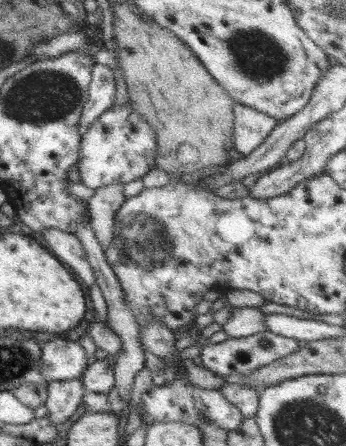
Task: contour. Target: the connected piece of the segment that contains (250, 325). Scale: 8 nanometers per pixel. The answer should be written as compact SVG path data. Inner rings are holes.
M244 306L235 308L231 317L223 323L223 331L231 338L263 333L266 330L263 315L260 308Z

